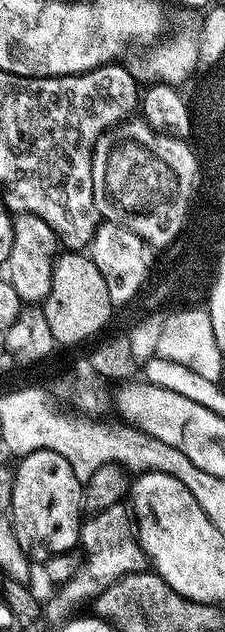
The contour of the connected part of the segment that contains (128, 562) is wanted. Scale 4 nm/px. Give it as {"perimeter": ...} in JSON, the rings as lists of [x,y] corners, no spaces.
{"perimeter":[[[120,503],[88,516],[82,522],[79,540],[85,556],[85,573],[95,581],[74,579],[64,584],[58,591],[60,599],[67,605],[79,605],[87,600],[90,602],[99,596],[99,592],[105,587],[104,583],[120,581],[130,573],[141,573],[148,568],[149,562],[139,542],[136,522],[126,504]]]}

